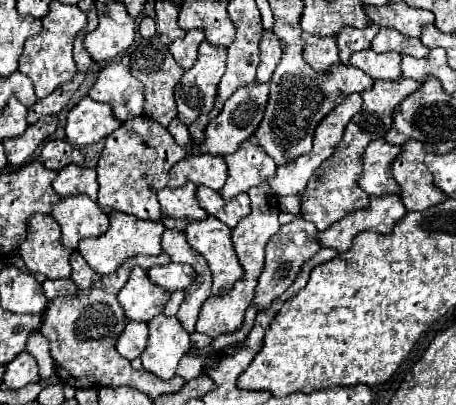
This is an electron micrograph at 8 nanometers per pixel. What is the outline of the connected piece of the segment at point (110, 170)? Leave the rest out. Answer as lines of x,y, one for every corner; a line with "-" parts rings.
139,116
123,122
123,126
107,138
97,164
101,186
99,206
109,206
117,212
127,212
143,220
161,220
161,208
155,194
159,188
167,186
165,176
169,174
171,166
189,154
191,144
187,148
175,144
168,130
149,116

